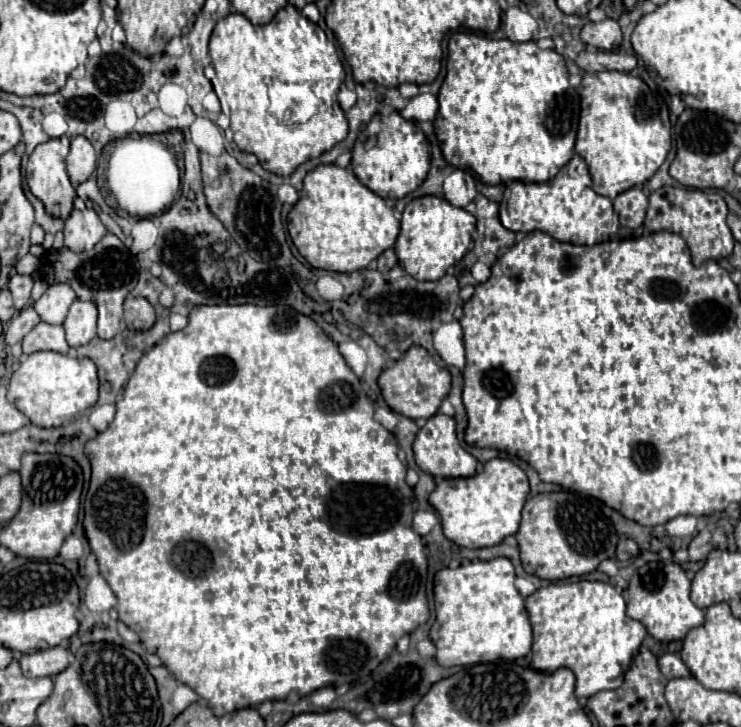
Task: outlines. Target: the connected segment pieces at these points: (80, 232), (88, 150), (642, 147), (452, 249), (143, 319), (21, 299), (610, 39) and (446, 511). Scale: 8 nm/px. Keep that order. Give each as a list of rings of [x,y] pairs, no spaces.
[[[74,210],[66,220],[64,244],[72,252],[84,252],[94,248],[94,244],[98,244],[104,234],[106,228],[94,210]]]
[[[84,136],[72,138],[70,152],[66,156],[66,168],[68,168],[70,182],[74,186],[86,182],[92,176],[92,172],[96,168],[96,154],[94,154],[92,144]]]
[[[624,72],[584,74],[580,86],[580,124],[576,136],[576,152],[586,160],[592,176],[592,190],[614,200],[620,192],[648,182],[666,160],[670,150],[670,118],[668,106],[660,94],[652,92],[638,76]]]
[[[420,196],[406,204],[400,220],[400,234],[394,244],[400,266],[416,280],[440,280],[446,270],[464,258],[472,242],[476,218],[438,196]]]
[[[128,296],[124,302],[124,322],[130,330],[150,330],[156,322],[152,304],[146,298]]]
[[[14,274],[10,278],[10,292],[14,296],[14,308],[22,310],[30,304],[30,290],[32,290],[32,278]]]
[[[606,18],[602,22],[586,22],[582,26],[582,32],[580,32],[580,40],[584,44],[590,44],[590,46],[596,46],[598,50],[612,50],[616,46],[620,46],[622,42],[622,32],[620,32],[620,26],[616,20],[612,18]]]
[[[494,458],[484,464],[484,470],[476,476],[470,478],[444,478],[436,490],[430,494],[430,504],[438,510],[442,518],[442,530],[448,540],[462,548],[484,548],[484,546],[494,546],[500,544],[506,536],[514,534],[520,524],[520,512],[526,502],[530,488],[528,488],[528,478],[526,474],[510,460],[504,458]]]

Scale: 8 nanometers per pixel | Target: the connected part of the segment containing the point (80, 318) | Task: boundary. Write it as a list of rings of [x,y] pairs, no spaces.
[[[74,300],[64,322],[66,340],[72,348],[88,344],[96,336],[96,304]]]

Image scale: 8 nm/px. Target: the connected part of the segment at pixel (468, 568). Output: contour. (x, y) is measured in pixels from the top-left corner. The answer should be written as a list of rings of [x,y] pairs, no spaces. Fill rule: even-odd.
[[[494,558],[494,560],[486,560],[486,562],[470,562],[466,566],[458,566],[458,568],[444,568],[440,572],[436,572],[434,576],[434,610],[436,610],[436,622],[432,624],[430,628],[430,640],[434,642],[436,646],[436,662],[440,666],[470,666],[470,664],[480,664],[480,662],[494,662],[498,658],[502,660],[516,660],[516,658],[522,658],[530,652],[532,648],[532,628],[530,628],[530,620],[528,620],[528,612],[524,608],[524,598],[520,596],[520,592],[516,590],[514,586],[514,580],[516,580],[516,574],[514,574],[514,566],[508,558]]]

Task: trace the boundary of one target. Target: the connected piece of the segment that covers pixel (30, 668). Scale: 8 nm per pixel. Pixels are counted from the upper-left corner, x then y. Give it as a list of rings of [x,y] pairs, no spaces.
[[[54,646],[48,650],[40,650],[34,654],[22,654],[20,666],[24,676],[38,678],[38,676],[56,676],[68,666],[68,650],[62,646]]]

